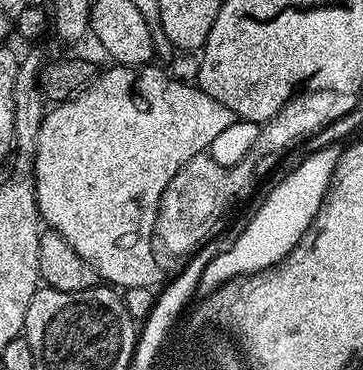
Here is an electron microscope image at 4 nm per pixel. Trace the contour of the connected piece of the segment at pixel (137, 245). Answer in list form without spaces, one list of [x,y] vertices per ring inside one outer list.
[[[117,64],[111,65],[111,70],[106,70],[97,75],[93,82],[89,82],[83,90],[79,90],[73,98],[67,98],[65,102],[60,102],[51,105],[49,109],[45,111],[45,118],[43,120],[42,127],[39,132],[38,151],[35,154],[34,160],[34,187],[36,188],[36,200],[38,201],[38,213],[41,221],[45,223],[49,229],[55,230],[60,236],[64,236],[68,240],[68,244],[72,244],[72,248],[76,248],[76,256],[80,256],[88,265],[91,266],[95,272],[98,273],[99,279],[103,283],[109,284],[114,288],[121,288],[123,291],[128,288],[144,288],[149,286],[151,288],[158,288],[163,285],[164,282],[164,271],[159,263],[158,256],[156,253],[156,239],[154,236],[154,222],[158,219],[158,205],[162,199],[163,194],[166,193],[172,176],[176,176],[176,172],[180,172],[180,168],[184,168],[184,164],[188,164],[188,160],[192,160],[192,156],[197,154],[205,154],[211,148],[210,145],[229,128],[230,125],[236,122],[235,116],[232,111],[228,108],[224,108],[224,104],[220,104],[220,100],[212,100],[212,96],[208,96],[202,90],[198,89],[197,85],[191,84],[190,86],[186,82],[181,82],[178,78],[173,78],[170,74],[165,74],[164,71],[158,67],[158,64],[147,64],[145,66],[120,66]]]

